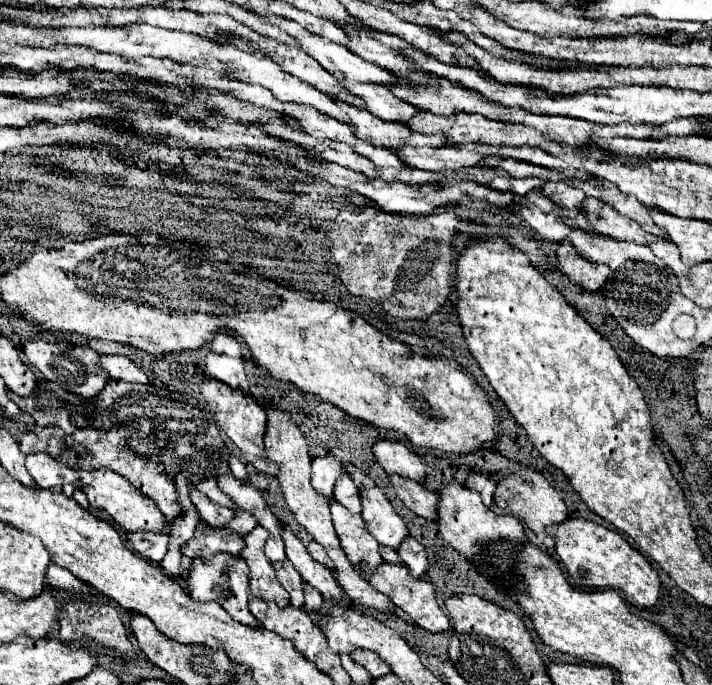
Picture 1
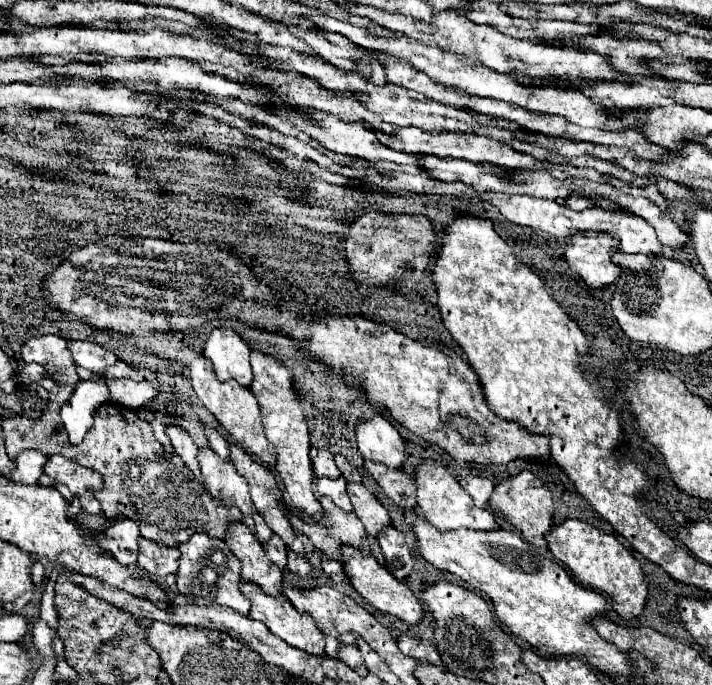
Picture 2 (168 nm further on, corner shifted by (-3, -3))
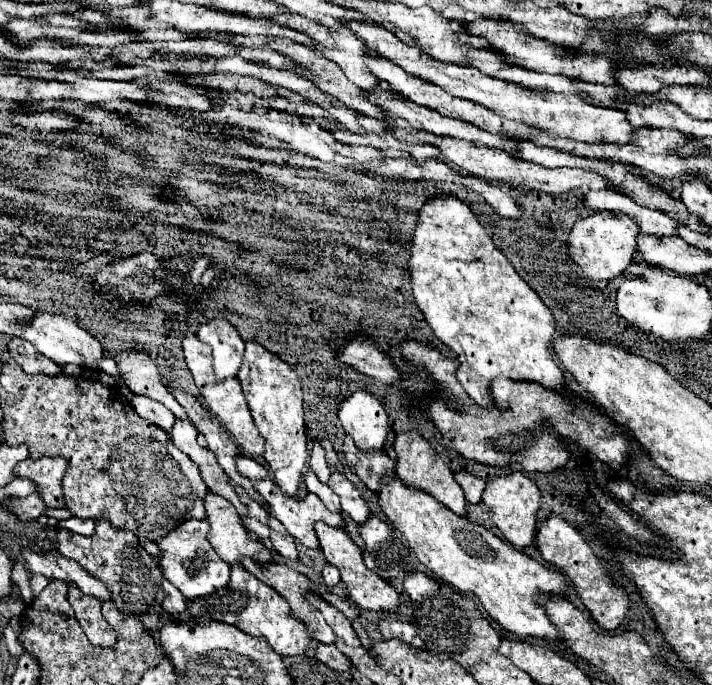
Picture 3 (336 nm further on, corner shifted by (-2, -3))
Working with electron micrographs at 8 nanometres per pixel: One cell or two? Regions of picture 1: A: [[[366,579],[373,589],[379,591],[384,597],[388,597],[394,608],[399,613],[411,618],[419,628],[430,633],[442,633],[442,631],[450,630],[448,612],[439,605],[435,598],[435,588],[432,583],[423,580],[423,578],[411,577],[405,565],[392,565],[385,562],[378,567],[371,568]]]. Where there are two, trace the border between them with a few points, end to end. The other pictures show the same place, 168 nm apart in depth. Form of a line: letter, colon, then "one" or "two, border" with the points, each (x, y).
A: one

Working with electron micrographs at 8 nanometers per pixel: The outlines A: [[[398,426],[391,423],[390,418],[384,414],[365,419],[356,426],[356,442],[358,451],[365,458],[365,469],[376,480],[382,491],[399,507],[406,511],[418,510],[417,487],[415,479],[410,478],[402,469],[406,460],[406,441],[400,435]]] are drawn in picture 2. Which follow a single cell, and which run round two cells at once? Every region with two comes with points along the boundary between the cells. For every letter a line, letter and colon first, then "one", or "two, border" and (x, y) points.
A: two, border (365, 459), (383, 463), (390, 468), (402, 470)

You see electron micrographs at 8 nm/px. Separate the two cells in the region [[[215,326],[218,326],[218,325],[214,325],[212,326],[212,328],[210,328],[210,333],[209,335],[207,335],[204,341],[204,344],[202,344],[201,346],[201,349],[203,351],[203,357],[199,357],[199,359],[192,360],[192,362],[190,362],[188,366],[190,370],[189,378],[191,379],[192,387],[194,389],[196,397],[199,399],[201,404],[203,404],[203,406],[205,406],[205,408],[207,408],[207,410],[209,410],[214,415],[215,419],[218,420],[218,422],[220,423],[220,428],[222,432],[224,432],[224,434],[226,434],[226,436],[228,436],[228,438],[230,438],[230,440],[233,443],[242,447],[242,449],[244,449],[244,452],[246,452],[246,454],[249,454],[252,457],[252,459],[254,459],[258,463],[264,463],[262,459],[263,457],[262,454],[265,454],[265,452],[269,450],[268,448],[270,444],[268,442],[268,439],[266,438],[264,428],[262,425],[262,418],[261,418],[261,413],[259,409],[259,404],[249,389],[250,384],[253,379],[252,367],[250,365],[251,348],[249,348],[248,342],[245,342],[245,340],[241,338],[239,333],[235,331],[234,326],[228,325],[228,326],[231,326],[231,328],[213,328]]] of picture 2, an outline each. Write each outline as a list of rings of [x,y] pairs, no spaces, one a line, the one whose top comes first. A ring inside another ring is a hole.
[[[214,325],[210,328],[210,333],[201,346],[203,357],[206,357],[207,360],[211,362],[211,368],[214,369],[215,376],[218,380],[221,380],[221,382],[235,380],[235,383],[240,384],[243,388],[249,388],[253,379],[253,373],[250,365],[251,348],[249,348],[248,342],[245,342],[245,340],[241,338],[232,325],[228,325],[231,326],[231,328],[213,328],[215,326],[218,325]]]
[[[206,357],[194,359],[189,364],[191,384],[201,404],[207,408],[220,423],[220,428],[230,440],[242,447],[246,454],[258,463],[264,463],[262,454],[269,450],[269,442],[262,425],[259,404],[249,388],[243,388],[235,380],[221,382],[215,376],[211,362]]]

